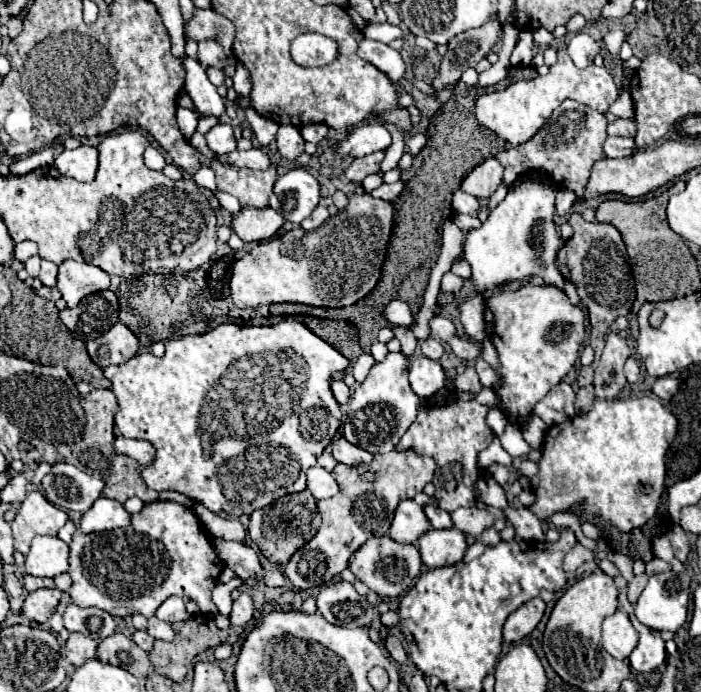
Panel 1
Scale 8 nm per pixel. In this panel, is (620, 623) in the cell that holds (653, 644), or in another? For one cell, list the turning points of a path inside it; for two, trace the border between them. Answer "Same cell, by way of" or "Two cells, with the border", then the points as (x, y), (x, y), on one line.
Two cells, with the border (620, 608), (630, 616), (630, 620), (639, 634), (638, 645), (632, 650), (627, 660)

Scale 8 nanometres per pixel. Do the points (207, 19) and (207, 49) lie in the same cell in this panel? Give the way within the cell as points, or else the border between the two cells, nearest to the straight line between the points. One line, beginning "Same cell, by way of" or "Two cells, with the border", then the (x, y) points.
Two cells, with the border (197, 43), (201, 42), (202, 40), (217, 40), (222, 45), (222, 48), (224, 48), (224, 50), (226, 51), (227, 57)

